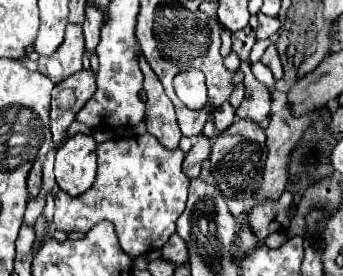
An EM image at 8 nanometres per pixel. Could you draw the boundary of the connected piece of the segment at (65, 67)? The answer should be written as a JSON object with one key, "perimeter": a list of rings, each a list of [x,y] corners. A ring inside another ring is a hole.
{"perimeter":[[[70,23],[66,27],[66,39],[62,43],[62,49],[54,53],[54,57],[40,57],[38,65],[46,65],[46,75],[58,83],[66,77],[78,73],[82,69],[82,57],[84,57],[84,35],[82,25]]]}

